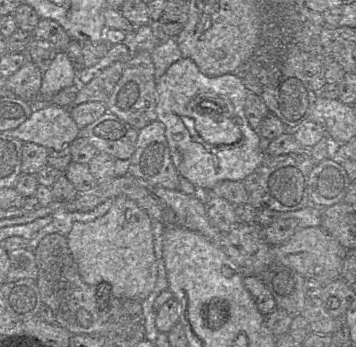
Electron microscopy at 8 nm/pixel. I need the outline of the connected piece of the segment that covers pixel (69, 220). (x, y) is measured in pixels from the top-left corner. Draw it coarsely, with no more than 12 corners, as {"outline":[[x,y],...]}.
{"outline":[[108,199],[90,212],[56,212],[49,225],[28,242],[35,254],[40,241],[57,233],[66,237],[76,222],[103,216],[112,206]]}

